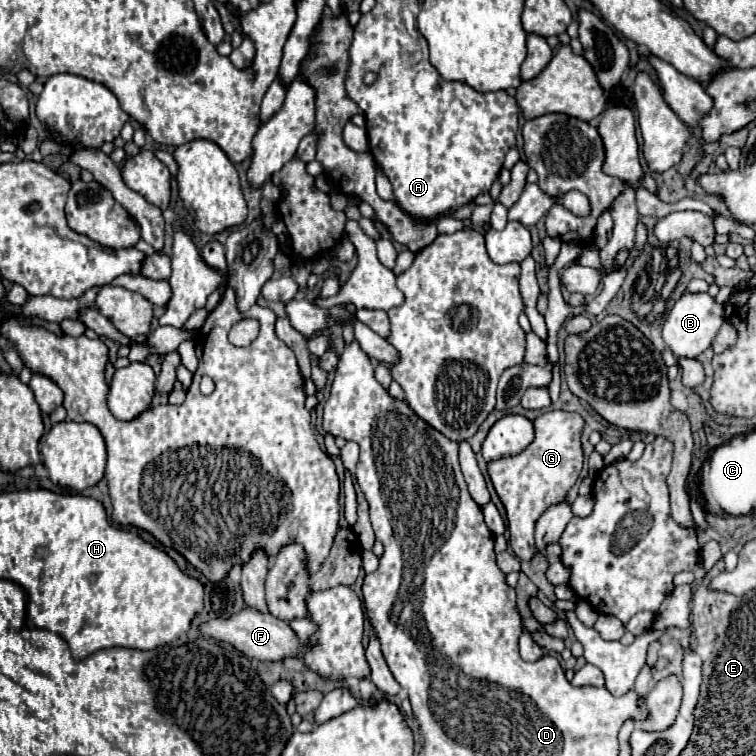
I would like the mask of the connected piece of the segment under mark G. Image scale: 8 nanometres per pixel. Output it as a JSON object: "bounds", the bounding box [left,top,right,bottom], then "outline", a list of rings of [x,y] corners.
{"bounds":[487,409,585,561],"outline":[[[563,409],[545,411],[535,417],[533,427],[535,439],[517,457],[501,457],[487,463],[493,487],[507,511],[511,533],[509,545],[521,561],[529,561],[535,555],[533,531],[537,517],[541,517],[549,505],[557,505],[557,501],[567,497],[567,491],[575,485],[583,467],[581,431],[585,427],[585,419],[579,413],[569,413]]]}

